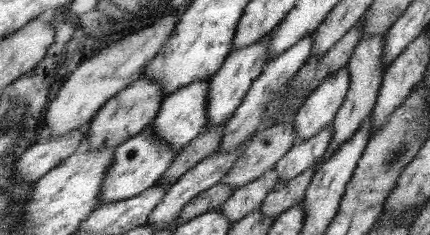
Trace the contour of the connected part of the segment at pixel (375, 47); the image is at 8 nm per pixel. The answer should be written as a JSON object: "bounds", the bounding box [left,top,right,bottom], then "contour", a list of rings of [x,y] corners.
{"bounds":[314,32,387,170],"contour":[[[385,32],[385,34],[377,34],[377,36],[369,36],[369,38],[365,38],[365,40],[361,39],[359,44],[354,47],[351,59],[349,59],[346,65],[346,70],[350,72],[350,89],[336,118],[330,123],[330,126],[334,128],[333,141],[330,143],[329,150],[327,150],[326,153],[323,154],[323,157],[319,158],[318,162],[314,165],[315,170],[317,170],[324,161],[327,161],[337,149],[340,149],[343,143],[351,139],[351,137],[361,129],[363,122],[370,116],[370,113],[372,113],[376,104],[385,67],[387,67],[387,65],[382,63],[382,47],[385,43],[385,35],[387,35],[387,32]]]}

